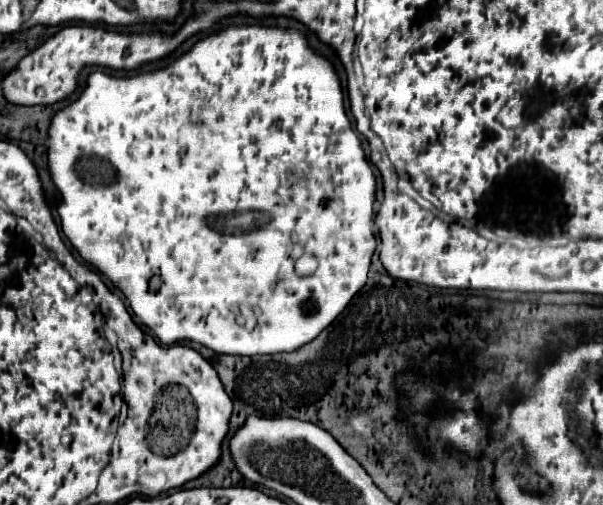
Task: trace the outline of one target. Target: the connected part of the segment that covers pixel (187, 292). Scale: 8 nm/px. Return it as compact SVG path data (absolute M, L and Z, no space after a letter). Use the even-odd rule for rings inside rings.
M229 26L223 32L199 40L185 56L177 58L169 68L131 78L113 78L103 72L93 72L79 100L53 116L47 148L49 172L59 192L57 212L61 216L63 234L71 240L83 260L91 262L97 270L101 270L127 296L131 310L139 316L145 326L155 332L155 336L163 344L193 340L219 354L241 356L293 352L297 350L297 346L311 342L321 330L325 330L325 326L329 326L329 322L333 322L333 318L337 318L337 314L345 310L353 294L357 294L357 290L361 290L361 286L365 286L367 282L371 256L375 252L375 176L371 166L367 164L361 140L357 138L345 114L343 92L333 66L323 56L315 54L309 48L307 38L297 30L265 26ZM303 252L309 252L319 260L317 272L305 278L295 274L295 260Z

